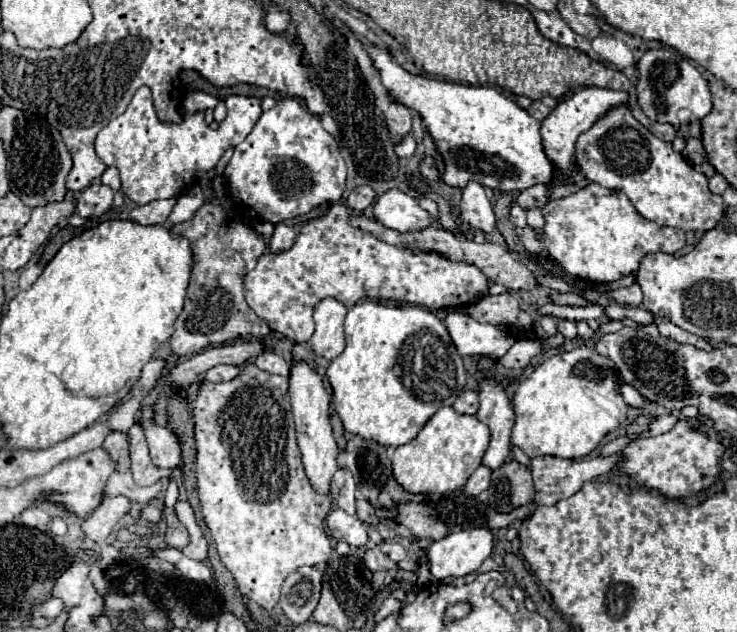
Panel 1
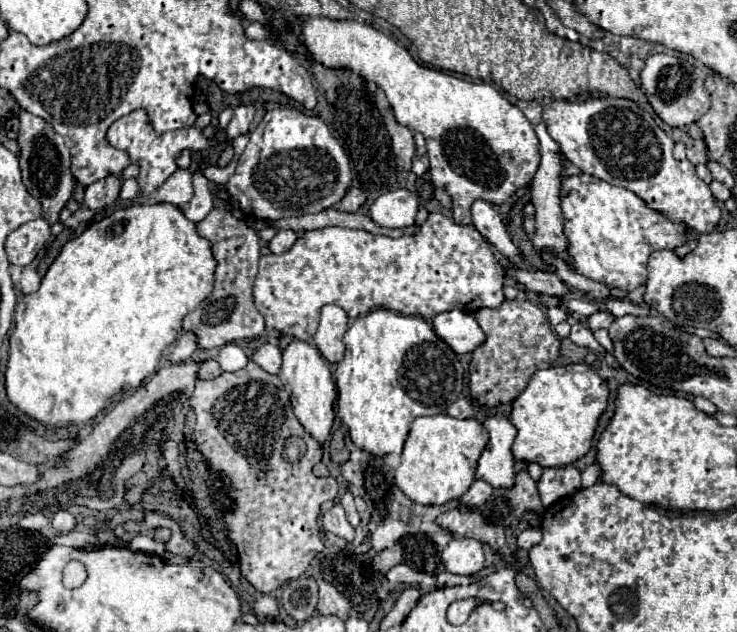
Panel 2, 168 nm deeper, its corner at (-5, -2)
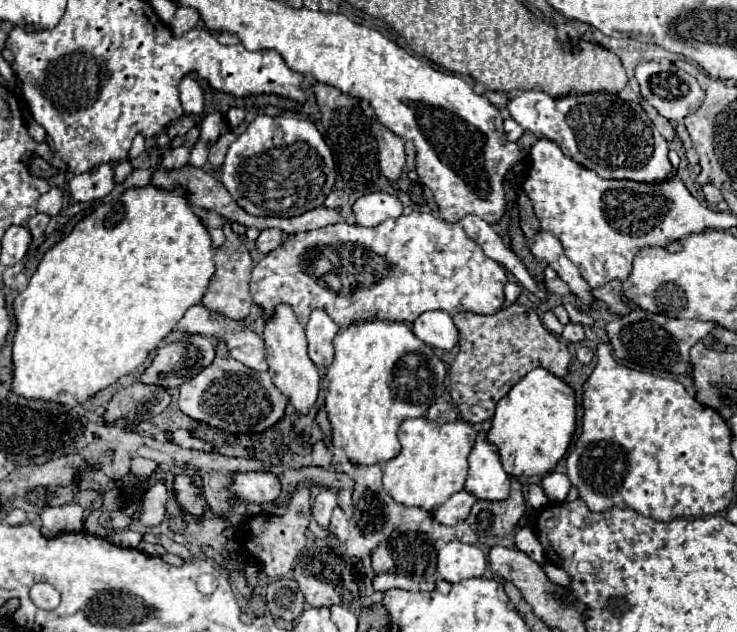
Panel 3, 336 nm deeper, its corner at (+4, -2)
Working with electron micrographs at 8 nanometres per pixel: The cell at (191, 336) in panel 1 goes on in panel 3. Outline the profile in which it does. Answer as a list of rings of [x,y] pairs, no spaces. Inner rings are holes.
[[[230,222],[224,224],[224,234],[226,234],[226,242],[224,242],[222,248],[218,248],[214,252],[216,272],[210,278],[210,286],[208,286],[208,292],[202,298],[202,304],[210,306],[212,312],[226,314],[228,318],[244,320],[250,314],[250,306],[252,306],[252,298],[250,298],[250,274],[252,274],[254,262],[252,262],[252,256],[250,256],[248,248],[232,232]]]

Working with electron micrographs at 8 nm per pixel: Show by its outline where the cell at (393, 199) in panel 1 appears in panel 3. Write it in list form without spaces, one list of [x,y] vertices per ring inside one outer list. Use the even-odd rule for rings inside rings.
[[[370,192],[354,202],[352,214],[360,226],[378,226],[388,218],[398,218],[402,202],[386,192]]]

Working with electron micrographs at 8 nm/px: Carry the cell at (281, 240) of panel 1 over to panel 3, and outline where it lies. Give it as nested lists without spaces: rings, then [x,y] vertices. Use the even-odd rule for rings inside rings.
[[[270,228],[270,230],[262,230],[258,240],[256,240],[256,250],[260,254],[268,254],[272,252],[274,248],[278,248],[282,242],[282,232],[276,230],[276,228]]]

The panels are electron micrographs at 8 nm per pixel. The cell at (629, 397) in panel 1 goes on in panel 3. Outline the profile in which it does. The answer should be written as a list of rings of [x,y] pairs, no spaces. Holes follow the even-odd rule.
[[[570,322],[570,324],[564,326],[562,336],[564,336],[566,340],[570,340],[570,342],[580,342],[580,340],[584,340],[584,326]]]

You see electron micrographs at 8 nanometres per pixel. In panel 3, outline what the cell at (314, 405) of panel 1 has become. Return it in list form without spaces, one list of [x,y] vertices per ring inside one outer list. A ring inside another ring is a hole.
[[[288,304],[274,306],[274,314],[266,318],[262,338],[266,342],[266,360],[270,364],[272,382],[290,398],[290,402],[294,404],[294,408],[298,412],[308,414],[318,398],[320,374],[318,374],[318,368],[314,366],[314,362],[310,362],[310,358],[308,358],[308,352],[306,352],[308,342],[306,342],[304,326],[298,322],[296,314],[292,312],[292,308]]]

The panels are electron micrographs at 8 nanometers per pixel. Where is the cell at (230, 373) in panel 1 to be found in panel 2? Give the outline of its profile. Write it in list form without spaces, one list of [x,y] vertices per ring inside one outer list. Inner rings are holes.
[[[205,360],[205,362],[201,362],[201,370],[199,370],[199,378],[201,380],[213,380],[213,378],[217,378],[221,374],[223,374],[223,370],[221,370],[221,366],[219,366],[217,360]]]

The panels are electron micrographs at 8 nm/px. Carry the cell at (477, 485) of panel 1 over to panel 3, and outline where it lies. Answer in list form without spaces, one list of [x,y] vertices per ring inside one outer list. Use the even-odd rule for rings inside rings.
[[[466,490],[456,492],[440,508],[436,508],[434,520],[438,520],[440,524],[446,524],[446,526],[456,526],[466,520],[474,502],[476,502],[476,498],[472,494],[468,494]]]

